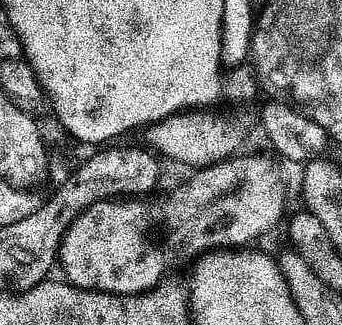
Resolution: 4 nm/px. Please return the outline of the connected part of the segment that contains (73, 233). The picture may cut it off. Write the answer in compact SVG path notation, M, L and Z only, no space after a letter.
M215 180L215 184L203 184L199 192L179 196L179 200L172 200L169 195L150 202L143 198L100 199L81 212L64 234L58 259L61 268L63 264L62 275L66 283L115 296L139 296L158 289L167 272L167 252L161 245L151 244L154 228L160 228L171 244L187 244L192 240L197 247L203 248L199 250L210 249L211 242L215 246L228 245L228 235L208 231L211 228L211 196L215 196L215 200L227 200L227 192L223 192L219 180Z

